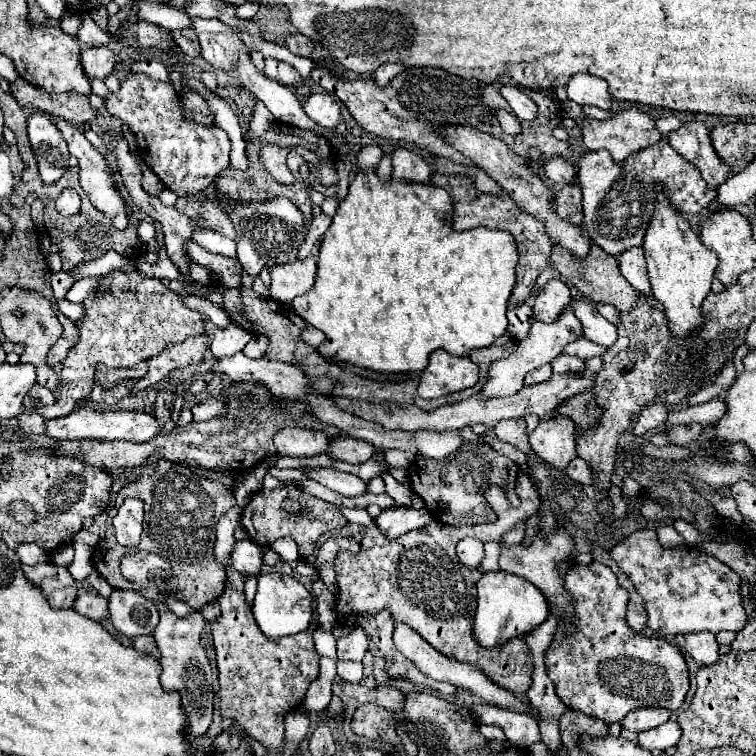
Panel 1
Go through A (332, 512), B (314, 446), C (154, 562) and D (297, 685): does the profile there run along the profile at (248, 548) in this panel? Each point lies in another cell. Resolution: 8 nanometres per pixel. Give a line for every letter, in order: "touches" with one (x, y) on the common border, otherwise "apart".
A: touches (256, 543)
B: apart
C: apart
D: touches (238, 571)

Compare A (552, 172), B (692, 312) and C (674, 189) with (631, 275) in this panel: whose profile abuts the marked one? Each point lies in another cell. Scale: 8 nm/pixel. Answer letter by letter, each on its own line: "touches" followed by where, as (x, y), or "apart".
A: apart
B: touches (647, 269)
C: touches (628, 249)

